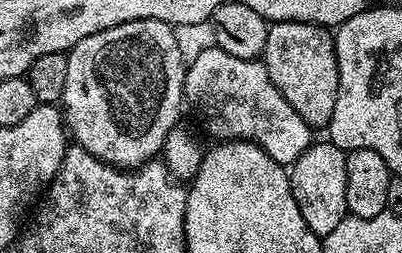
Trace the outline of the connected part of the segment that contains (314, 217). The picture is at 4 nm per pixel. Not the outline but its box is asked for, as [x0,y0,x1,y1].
[289,140,348,236]

